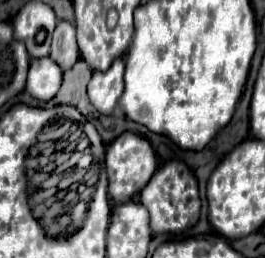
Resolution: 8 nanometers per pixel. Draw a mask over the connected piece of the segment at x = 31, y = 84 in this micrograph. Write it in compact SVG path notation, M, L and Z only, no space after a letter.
M33 58L25 90L39 100L51 100L61 86L61 70L51 58Z

